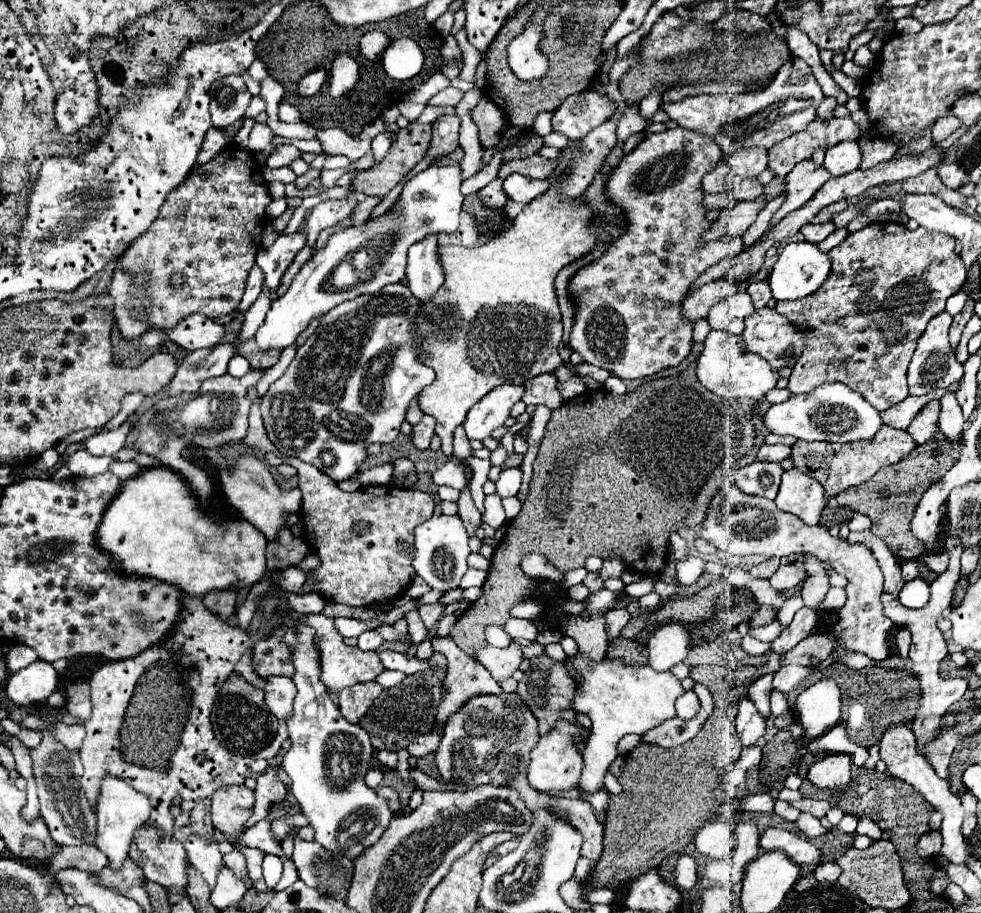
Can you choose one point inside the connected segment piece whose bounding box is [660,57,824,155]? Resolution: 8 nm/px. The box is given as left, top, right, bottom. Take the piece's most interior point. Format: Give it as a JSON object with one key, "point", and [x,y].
{"point":[759,119]}

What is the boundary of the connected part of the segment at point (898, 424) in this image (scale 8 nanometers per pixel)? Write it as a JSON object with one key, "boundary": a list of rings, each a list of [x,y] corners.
{"boundary":[[[954,383],[954,385],[948,387],[948,389],[934,391],[934,393],[926,395],[926,397],[912,397],[912,395],[910,395],[910,397],[906,397],[906,401],[902,401],[902,403],[898,403],[898,405],[882,411],[882,413],[880,413],[880,415],[882,415],[882,421],[884,421],[886,425],[896,427],[896,429],[906,429],[906,427],[910,425],[910,421],[916,417],[916,413],[918,413],[928,401],[940,399],[946,391],[958,391],[958,383]]]}

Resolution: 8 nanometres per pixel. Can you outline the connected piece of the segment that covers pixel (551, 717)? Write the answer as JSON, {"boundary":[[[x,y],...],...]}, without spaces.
{"boundary":[[[546,653],[530,659],[530,669],[524,673],[524,679],[518,683],[518,693],[520,693],[522,701],[530,707],[530,711],[536,715],[536,719],[540,723],[540,735],[546,735],[552,729],[556,719],[566,719],[566,721],[576,723],[576,713],[570,707],[574,689],[576,689],[576,683],[568,675],[568,669],[564,667],[564,663],[552,661]]]}

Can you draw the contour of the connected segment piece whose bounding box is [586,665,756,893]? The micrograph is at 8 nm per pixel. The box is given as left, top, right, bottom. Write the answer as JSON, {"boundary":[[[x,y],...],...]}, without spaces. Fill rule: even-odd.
{"boundary":[[[694,667],[690,677],[702,683],[714,699],[714,711],[702,731],[692,741],[672,749],[640,741],[638,747],[624,757],[626,765],[618,775],[622,793],[610,795],[604,825],[604,853],[586,893],[596,887],[616,889],[648,869],[658,867],[664,857],[682,853],[686,845],[692,843],[696,831],[718,815],[716,809],[724,803],[724,775],[732,769],[742,751],[740,739],[736,739],[738,699],[746,693],[746,683],[754,673],[754,667]]]}

